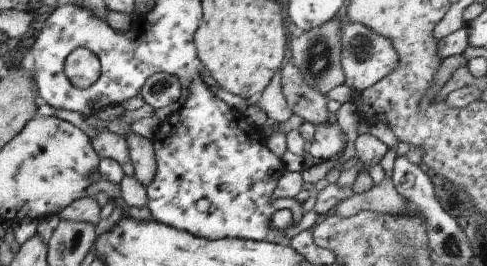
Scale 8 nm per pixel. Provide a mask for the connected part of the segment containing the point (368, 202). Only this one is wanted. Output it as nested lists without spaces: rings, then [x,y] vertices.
[[[392,177],[374,185],[369,191],[354,193],[336,205],[336,215],[351,217],[360,211],[377,211],[385,214],[408,214],[413,212],[409,201],[398,194]]]

